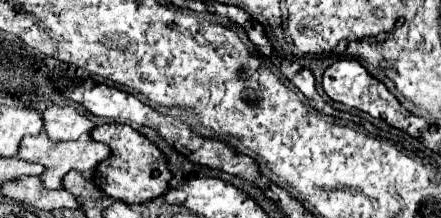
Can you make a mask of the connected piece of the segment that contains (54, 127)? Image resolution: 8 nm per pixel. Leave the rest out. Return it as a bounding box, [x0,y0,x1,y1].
[43,106,93,142]

